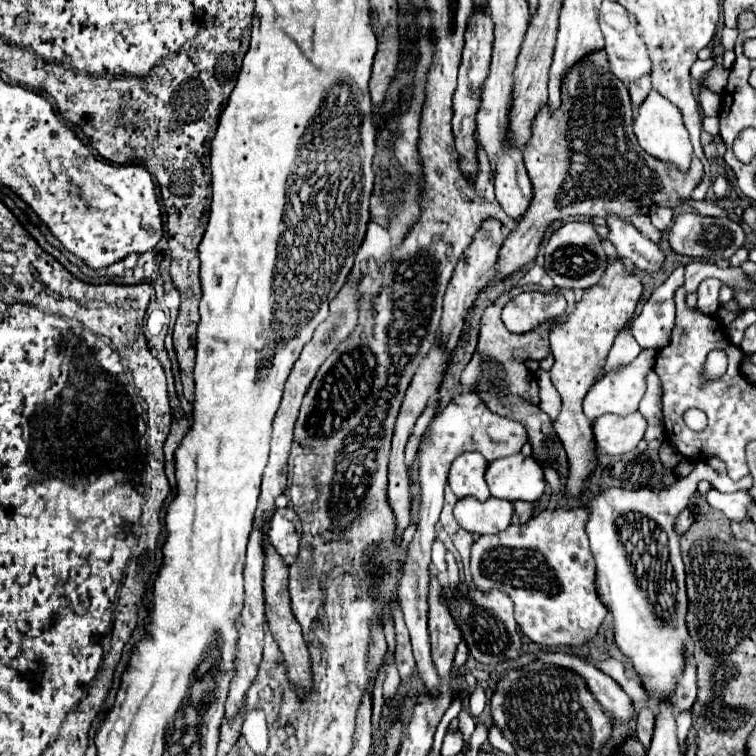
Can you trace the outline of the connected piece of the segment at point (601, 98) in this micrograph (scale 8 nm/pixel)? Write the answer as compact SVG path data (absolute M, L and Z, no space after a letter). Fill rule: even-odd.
M594 52L586 56L582 62L576 64L576 68L568 72L562 86L562 106L558 110L550 112L548 106L544 106L538 112L532 126L532 138L524 152L524 162L526 162L526 170L534 186L534 198L528 212L518 222L516 230L502 244L500 258L494 266L496 274L490 274L488 280L506 278L518 268L522 268L524 264L528 264L530 260L534 260L546 230L556 220L562 220L574 214L602 216L602 218L614 214L614 216L620 216L622 220L630 220L630 216L636 214L640 208L648 208L648 210L652 206L676 208L676 206L682 206L690 198L692 190L698 188L704 176L702 162L696 156L692 158L690 170L682 174L672 164L658 162L656 158L648 156L640 148L636 134L632 132L632 104L630 104L628 90L620 80L616 80L616 76L612 76L608 68L606 52Z

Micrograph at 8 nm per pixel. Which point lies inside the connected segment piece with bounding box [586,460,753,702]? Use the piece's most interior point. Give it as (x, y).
(640, 576)

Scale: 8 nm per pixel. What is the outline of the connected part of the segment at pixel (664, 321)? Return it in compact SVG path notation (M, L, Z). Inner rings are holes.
M684 264L658 286L646 300L638 318L632 320L632 334L642 348L660 350L668 344L674 326L674 290L684 282Z

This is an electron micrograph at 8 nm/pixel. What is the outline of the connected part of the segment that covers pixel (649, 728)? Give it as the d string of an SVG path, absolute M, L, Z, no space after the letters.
M642 708L638 712L638 720L636 720L638 730L636 732L638 732L638 740L642 742L642 746L646 750L650 748L650 740L652 740L652 732L654 732L654 720L656 720L656 716L650 708Z

